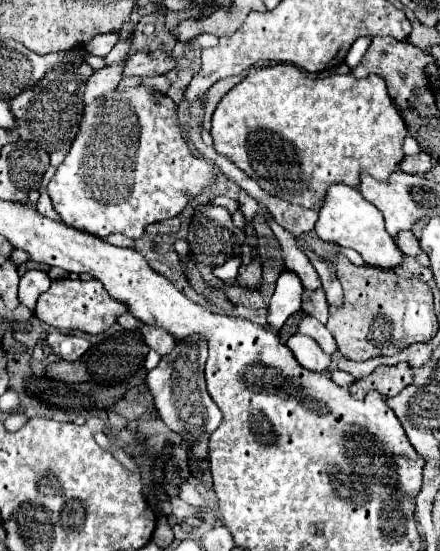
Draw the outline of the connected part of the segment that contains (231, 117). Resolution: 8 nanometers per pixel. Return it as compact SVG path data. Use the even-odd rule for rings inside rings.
M276 64L250 72L222 98L212 116L210 134L214 138L216 152L224 154L242 172L256 180L264 192L286 202L318 210L332 184L346 182L350 186L358 186L364 172L380 182L388 180L404 158L402 144L408 130L380 76L370 74L360 80L352 74L310 78L296 66Z

